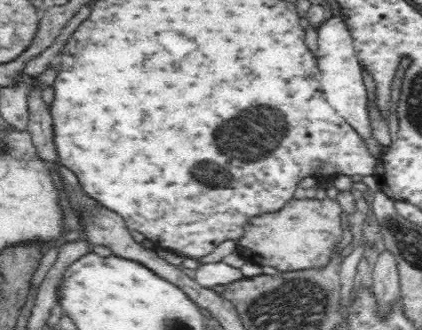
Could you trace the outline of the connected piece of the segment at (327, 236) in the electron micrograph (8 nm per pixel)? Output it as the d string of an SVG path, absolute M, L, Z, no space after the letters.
M326 197L324 200L306 198L289 198L279 210L263 212L251 217L243 230L243 236L237 240L238 250L249 262L261 266L273 266L281 272L300 271L326 267L332 258L334 248L343 240L341 229L341 205L338 201Z

